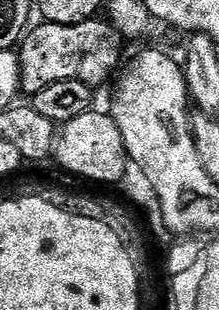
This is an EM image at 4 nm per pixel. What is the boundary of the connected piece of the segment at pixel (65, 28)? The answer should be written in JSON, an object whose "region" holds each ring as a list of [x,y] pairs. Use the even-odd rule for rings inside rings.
{"region":[[[95,16],[80,24],[43,21],[41,25],[34,31],[31,29],[21,39],[20,49],[17,51],[22,77],[20,90],[23,95],[33,96],[48,84],[77,78],[86,86],[99,88],[98,86],[104,85],[106,81],[109,83],[115,77],[119,69],[118,61],[122,58],[123,39],[105,17]]]}

